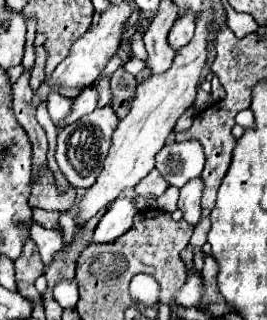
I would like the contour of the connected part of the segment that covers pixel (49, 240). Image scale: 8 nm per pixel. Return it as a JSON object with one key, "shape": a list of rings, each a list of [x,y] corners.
{"shape":[[[30,222],[28,228],[30,228],[30,238],[32,238],[32,240],[38,244],[38,248],[40,248],[42,262],[48,264],[48,262],[54,258],[54,254],[62,248],[62,234],[60,234],[58,230],[46,230],[46,228],[42,228],[42,226],[36,224],[36,222]]]}

